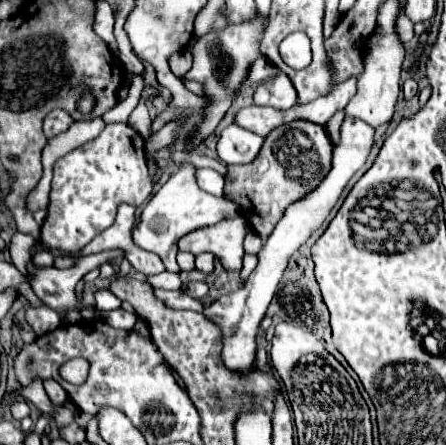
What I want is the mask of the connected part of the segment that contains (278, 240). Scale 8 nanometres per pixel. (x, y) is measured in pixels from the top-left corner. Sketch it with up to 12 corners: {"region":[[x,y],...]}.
{"region":[[344,119],[330,173],[286,209],[236,293],[202,315],[232,373],[254,371],[258,325],[290,255],[366,163],[374,127]]}

